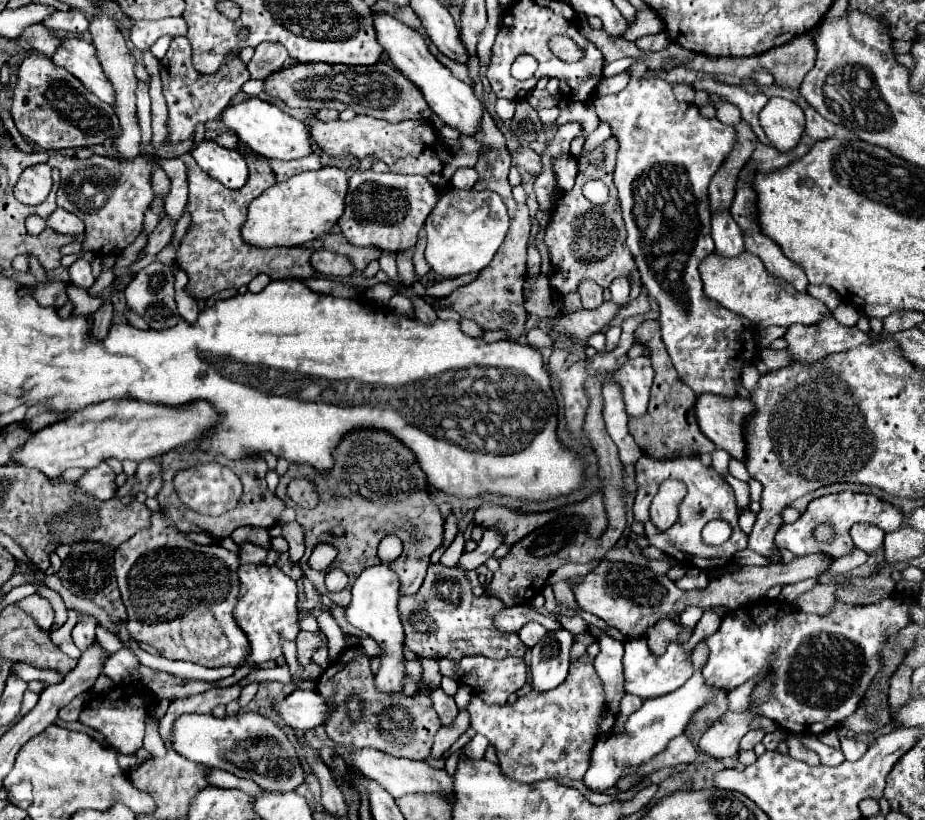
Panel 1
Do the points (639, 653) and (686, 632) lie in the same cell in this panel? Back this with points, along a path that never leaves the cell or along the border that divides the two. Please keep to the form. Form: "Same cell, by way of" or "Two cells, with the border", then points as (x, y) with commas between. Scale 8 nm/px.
Two cells, with the border (645, 637), (647, 638), (647, 646), (650, 648), (653, 658), (664, 656), (669, 642), (673, 640), (683, 642)

